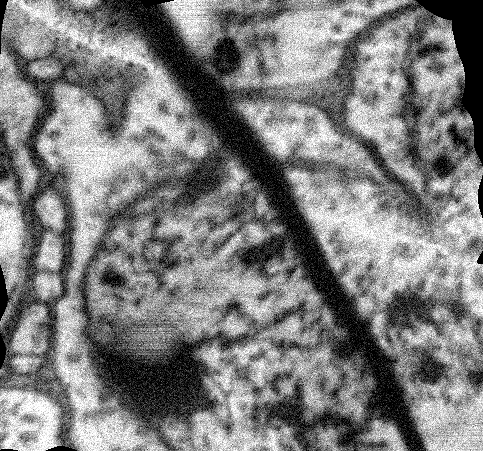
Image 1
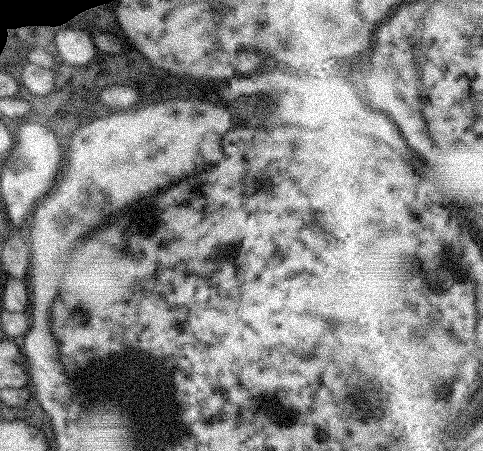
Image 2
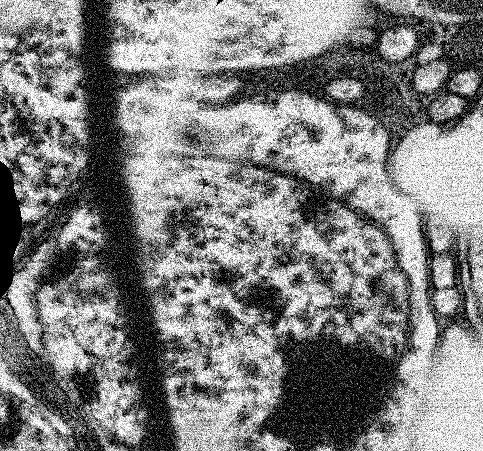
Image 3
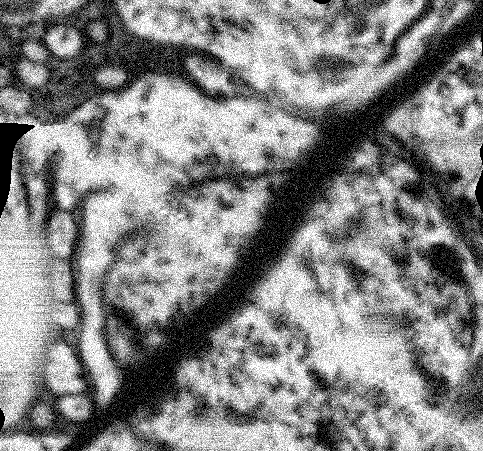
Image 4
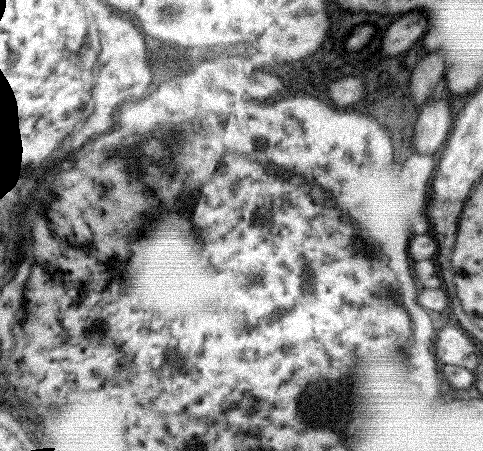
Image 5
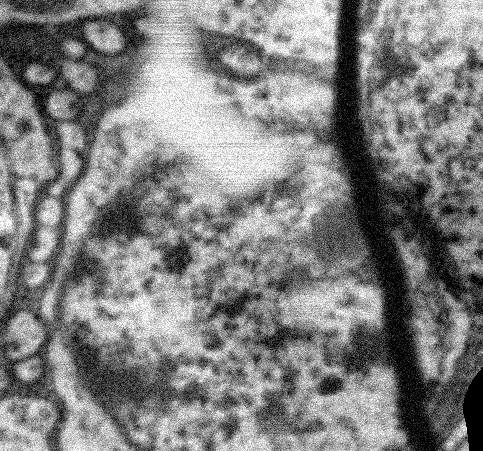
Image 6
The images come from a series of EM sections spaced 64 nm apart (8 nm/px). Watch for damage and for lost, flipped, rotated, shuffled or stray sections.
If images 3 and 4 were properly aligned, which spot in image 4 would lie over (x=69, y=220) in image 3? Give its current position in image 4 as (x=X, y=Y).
(x=442, y=218)

